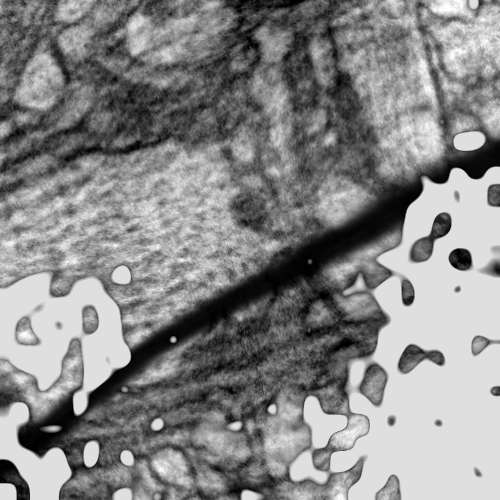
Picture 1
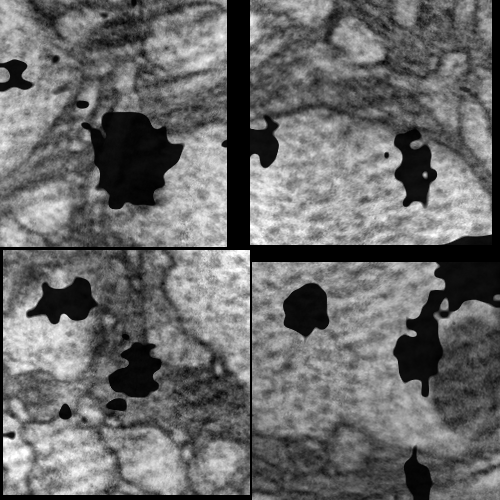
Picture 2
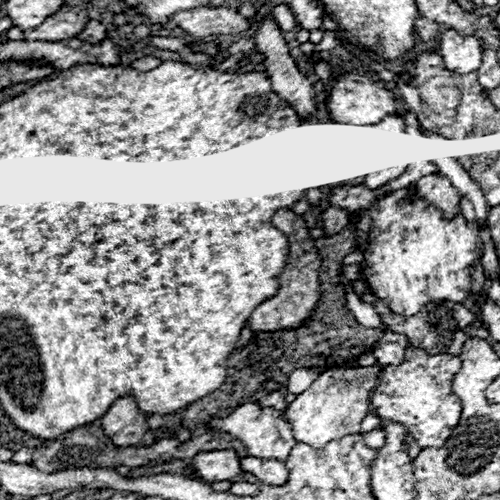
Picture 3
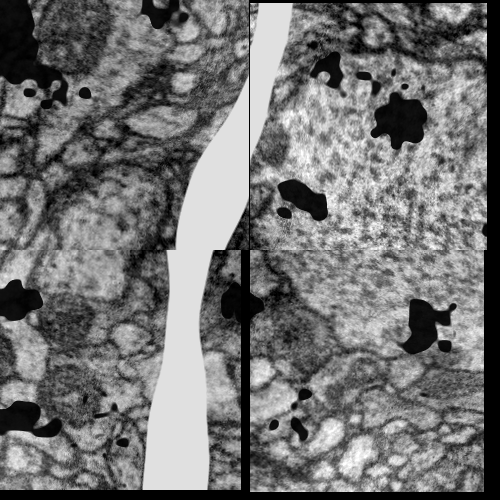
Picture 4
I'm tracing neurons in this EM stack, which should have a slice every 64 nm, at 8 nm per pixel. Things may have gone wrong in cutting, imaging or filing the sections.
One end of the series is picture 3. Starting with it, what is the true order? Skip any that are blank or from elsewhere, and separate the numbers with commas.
3, 2, 1, 4

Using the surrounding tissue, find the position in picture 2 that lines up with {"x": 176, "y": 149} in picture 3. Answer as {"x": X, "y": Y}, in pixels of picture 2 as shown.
{"x": 222, "y": 216}

